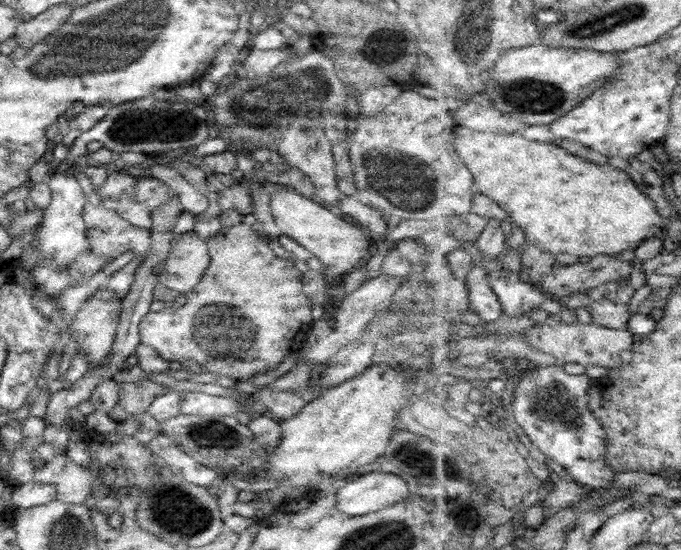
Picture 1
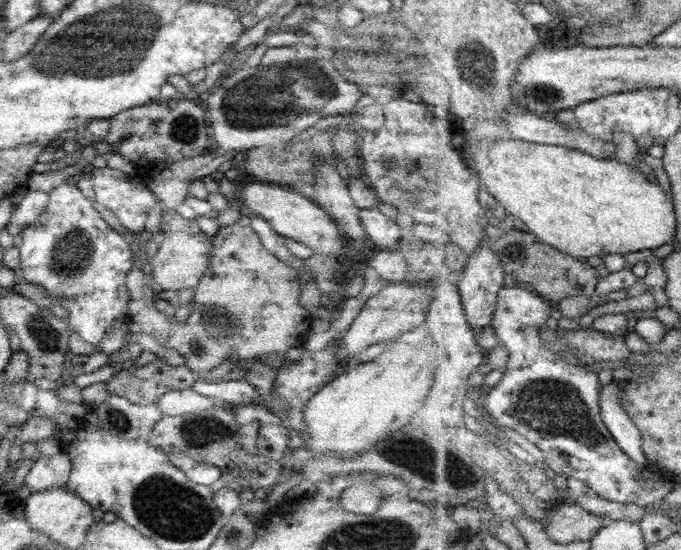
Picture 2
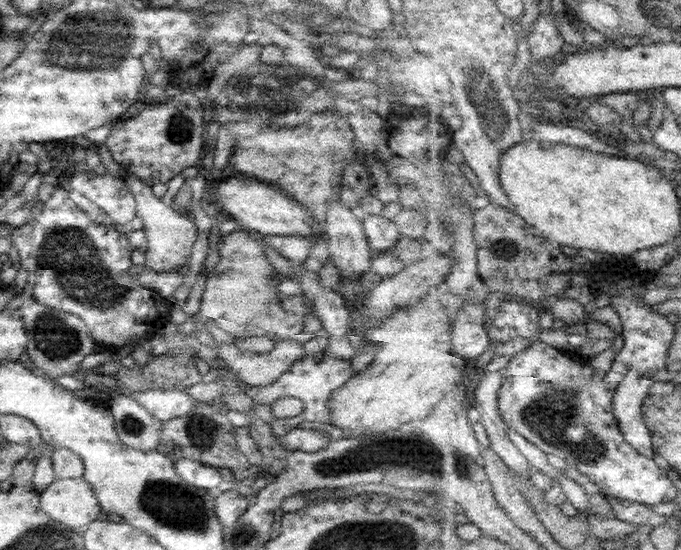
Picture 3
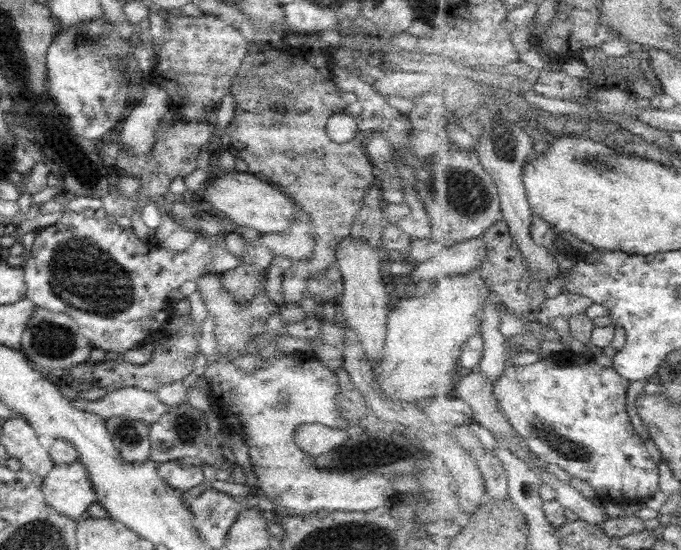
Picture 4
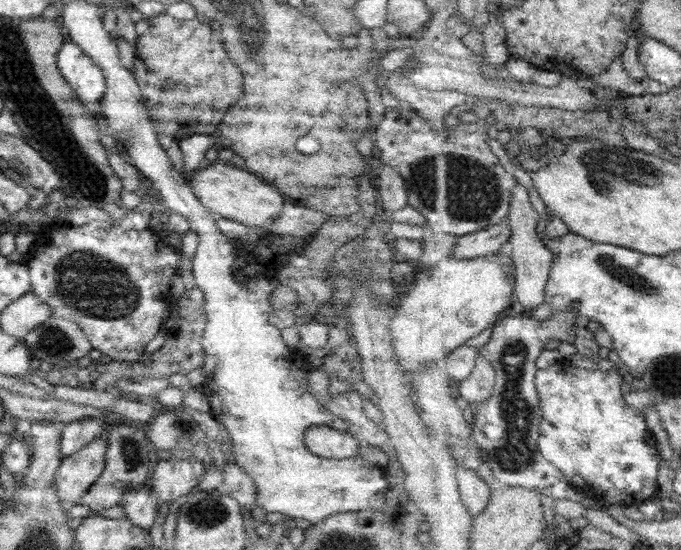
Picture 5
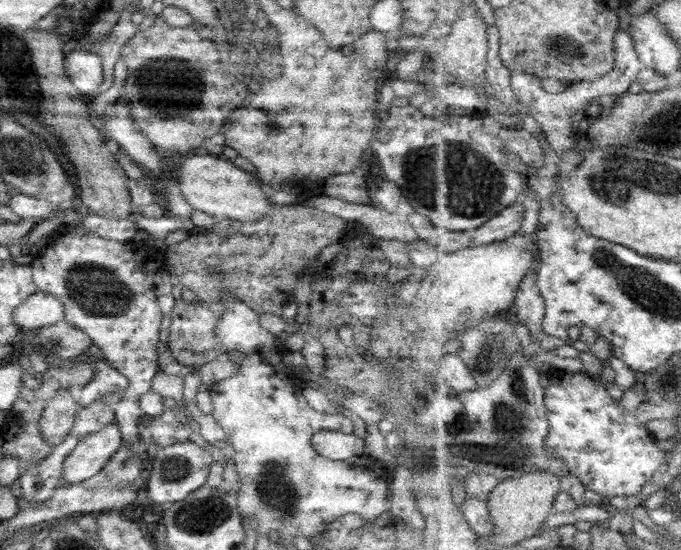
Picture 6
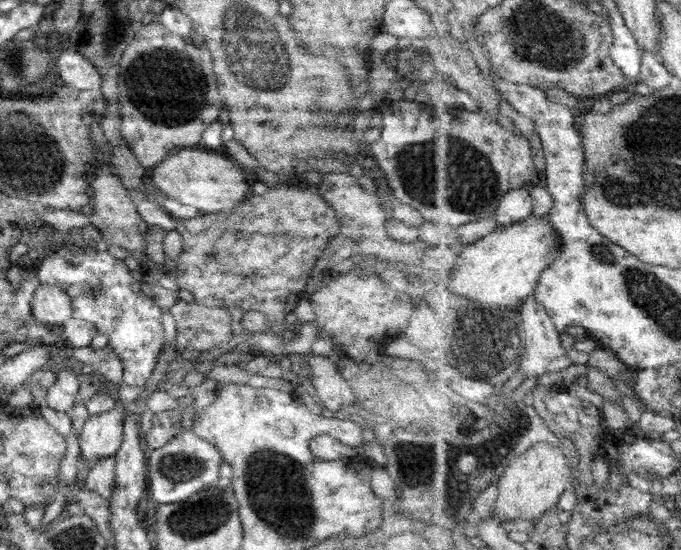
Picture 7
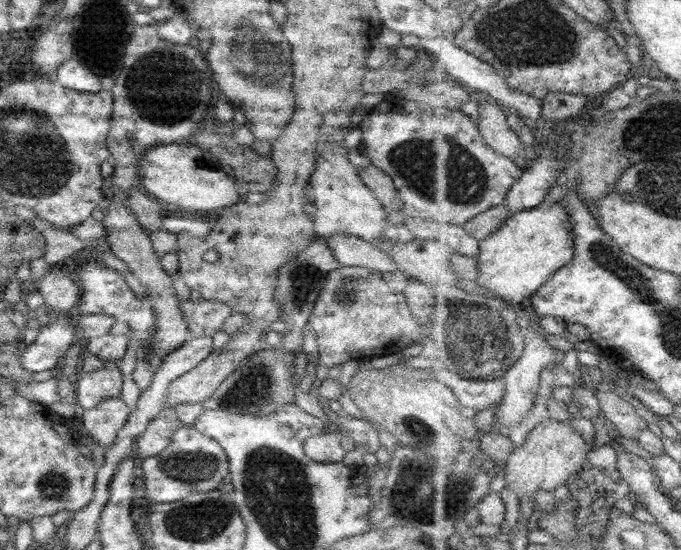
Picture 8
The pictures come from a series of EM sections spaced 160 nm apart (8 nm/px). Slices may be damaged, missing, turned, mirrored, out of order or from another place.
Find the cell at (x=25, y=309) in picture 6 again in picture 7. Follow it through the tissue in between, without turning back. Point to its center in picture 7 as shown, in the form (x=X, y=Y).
(x=51, y=306)

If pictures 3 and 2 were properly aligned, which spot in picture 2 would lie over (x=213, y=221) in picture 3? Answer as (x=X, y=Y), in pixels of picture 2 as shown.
(x=221, y=222)

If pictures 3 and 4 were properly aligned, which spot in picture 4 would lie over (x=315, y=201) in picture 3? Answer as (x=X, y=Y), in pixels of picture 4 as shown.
(x=323, y=202)

